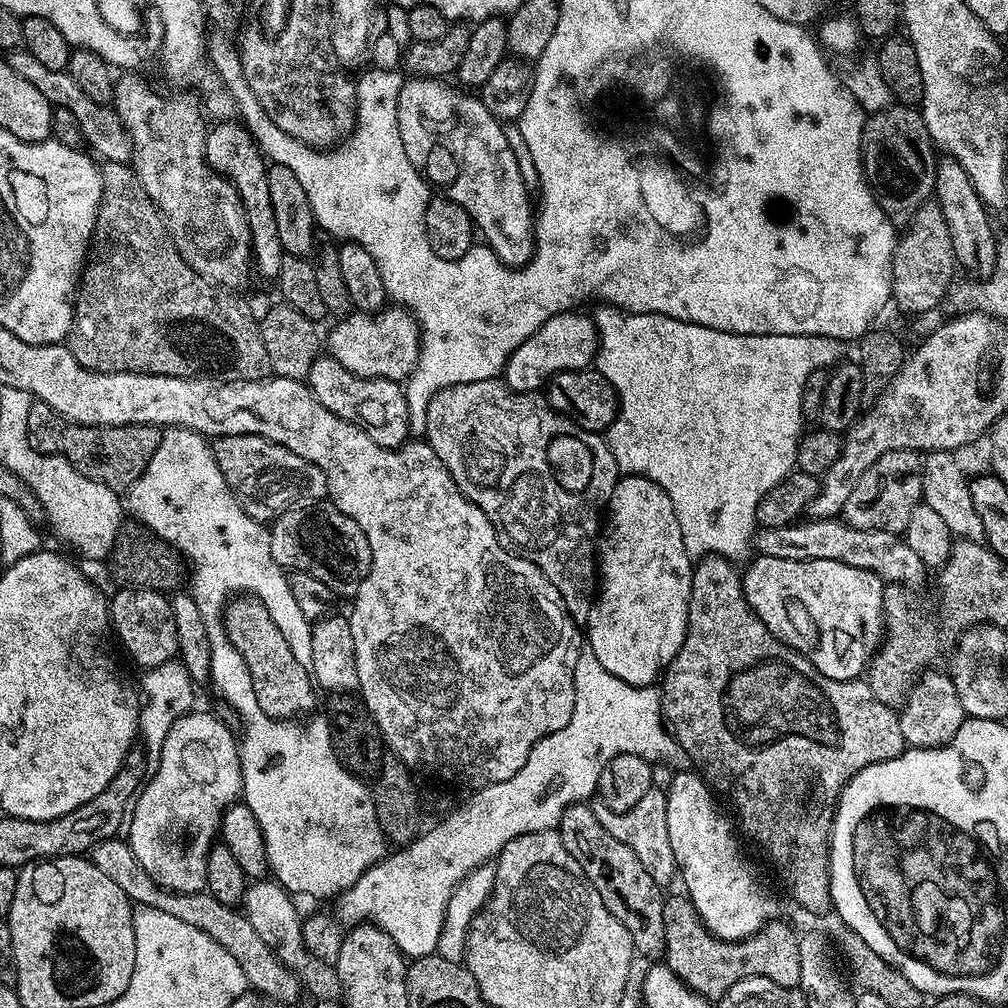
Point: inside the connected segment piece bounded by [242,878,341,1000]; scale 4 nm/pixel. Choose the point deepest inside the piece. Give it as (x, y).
(269, 908)

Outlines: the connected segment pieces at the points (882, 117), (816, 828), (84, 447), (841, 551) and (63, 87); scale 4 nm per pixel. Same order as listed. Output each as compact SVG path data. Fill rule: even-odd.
M893 102L882 111L871 113L868 121L860 128L860 158L864 163L864 178L872 189L872 197L878 206L897 226L911 225L912 215L937 191L936 156L938 157L937 149L926 130L919 107Z
M701 556L699 559L695 561L694 567L692 569L692 589L690 590L690 598L689 598L689 618L688 618L688 629L685 632L685 640L682 642L681 649L678 650L677 656L673 658L672 663L668 665L666 671L662 676L662 685L664 684L664 688L661 687L659 689L660 694L660 707L664 713L664 719L666 721L667 727L670 729L673 736L676 737L676 741L678 741L681 746L684 747L684 752L687 753L689 761L698 769L701 776L704 777L705 780L708 781L709 785L711 785L711 789L713 793L716 793L723 797L726 796L729 792L732 792L728 796L728 800L733 804L732 808L734 811L740 811L741 816L743 817L743 822L751 826L751 828L758 834L754 835L752 840L756 844L760 844L760 848L765 852L766 855L772 859L772 864L774 867L780 871L780 876L782 879L788 883L788 888L792 891L792 896L797 900L798 903L801 904L802 907L805 908L808 912L829 912L833 911L832 906L832 895L830 894L830 878L828 877L828 854L830 851L830 835L832 830L832 825L834 823L834 807L837 801L839 801L841 792L844 791L844 786L846 784L851 784L852 779L855 776L860 775L860 772L863 768L871 768L875 767L878 761L882 760L896 760L899 759L901 754L905 752L906 745L904 739L902 738L902 726L900 725L900 717L897 715L895 711L891 709L885 708L882 704L875 704L875 701L872 699L871 693L868 691L867 685L863 679L855 679L851 686L844 686L844 702L836 702L836 706L834 706L834 702L832 702L832 698L828 696L828 692L822 688L822 684L820 684L820 680L816 678L819 674L819 677L824 680L829 676L827 671L820 672L815 668L815 666L805 657L802 653L796 652L790 645L784 644L782 641L776 637L770 629L767 628L760 621L759 617L755 615L752 608L746 602L746 598L744 597L744 586L742 583L741 573L737 570L737 565L733 563L731 560L725 560L723 556Z
M32 402L29 406L28 436L37 451L60 453L86 478L105 484L119 494L127 493L134 482L140 479L140 474L144 472L164 439L157 425L128 424L128 432L144 432L144 436L128 436L128 440L124 440L124 444L128 444L128 450L92 450L91 426L81 426L75 422L66 426L64 417L57 414L49 404ZM132 444L140 444L140 448L136 448L136 456L128 456L128 452L132 452Z
M843 519L836 520L808 520L803 522L793 522L778 526L777 528L763 528L757 531L754 537L754 548L759 555L770 555L772 558L784 558L794 560L814 560L830 559L831 561L844 564L845 569L861 568L864 574L871 574L881 581L892 586L904 586L900 584L916 584L924 576L926 565L918 554L908 545L903 535L886 533L885 530L878 529L855 529L854 526L845 524Z
M13 49L8 54L8 61L11 68L22 78L37 87L42 95L49 100L53 107L60 107L64 110L73 111L74 120L78 121L81 129L81 139L88 142L89 146L98 152L105 161L118 161L127 163L131 157L131 140L128 131L125 130L124 121L115 112L113 107L102 105L91 100L81 90L74 78L68 71L54 71L38 61L34 54L25 49Z

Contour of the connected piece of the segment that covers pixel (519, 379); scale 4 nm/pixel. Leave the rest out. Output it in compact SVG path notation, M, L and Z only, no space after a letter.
M577 311L551 316L511 355L503 371L504 381L515 392L539 391L548 379L570 370L583 369L582 318Z

